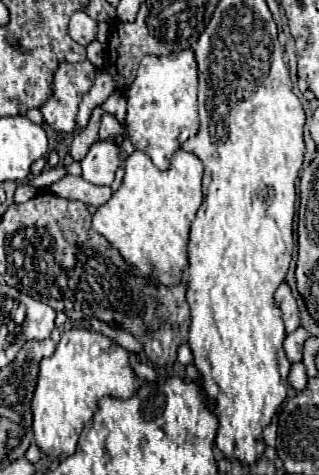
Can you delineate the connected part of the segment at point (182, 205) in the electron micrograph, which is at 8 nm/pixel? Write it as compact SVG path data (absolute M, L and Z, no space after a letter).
M180 148L170 158L170 166L166 170L158 170L144 152L134 150L130 156L126 156L124 168L126 174L122 186L112 194L112 198L106 204L98 206L92 218L92 228L98 234L102 234L128 262L134 264L136 274L172 286L174 282L182 280L182 274L188 266L186 242L188 242L190 222L194 220L196 210L202 204L202 162L198 160L198 156Z

